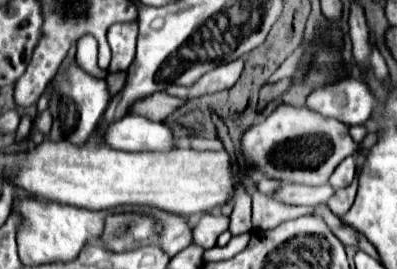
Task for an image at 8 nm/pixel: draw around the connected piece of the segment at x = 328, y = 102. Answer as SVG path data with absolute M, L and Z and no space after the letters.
M349 78L317 88L307 98L307 106L323 116L355 126L365 124L371 118L371 114L379 108L379 100L373 96L365 80Z

